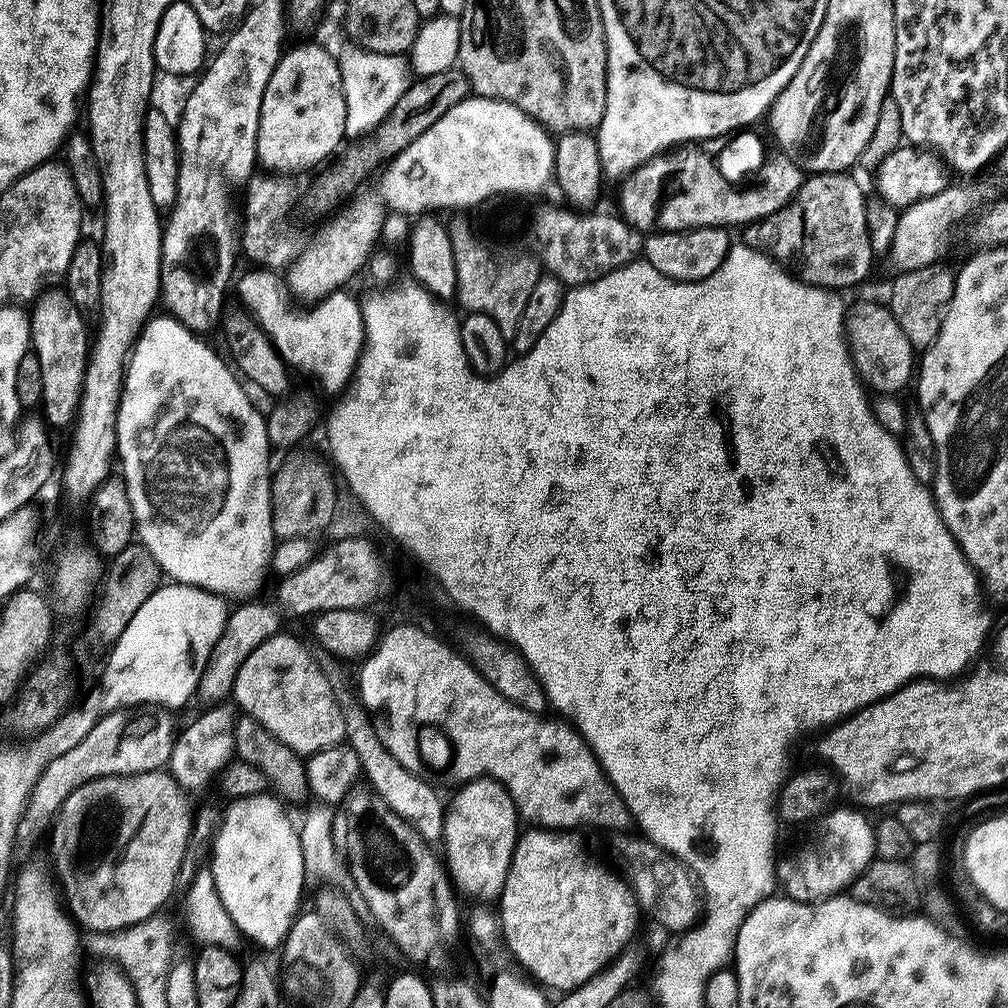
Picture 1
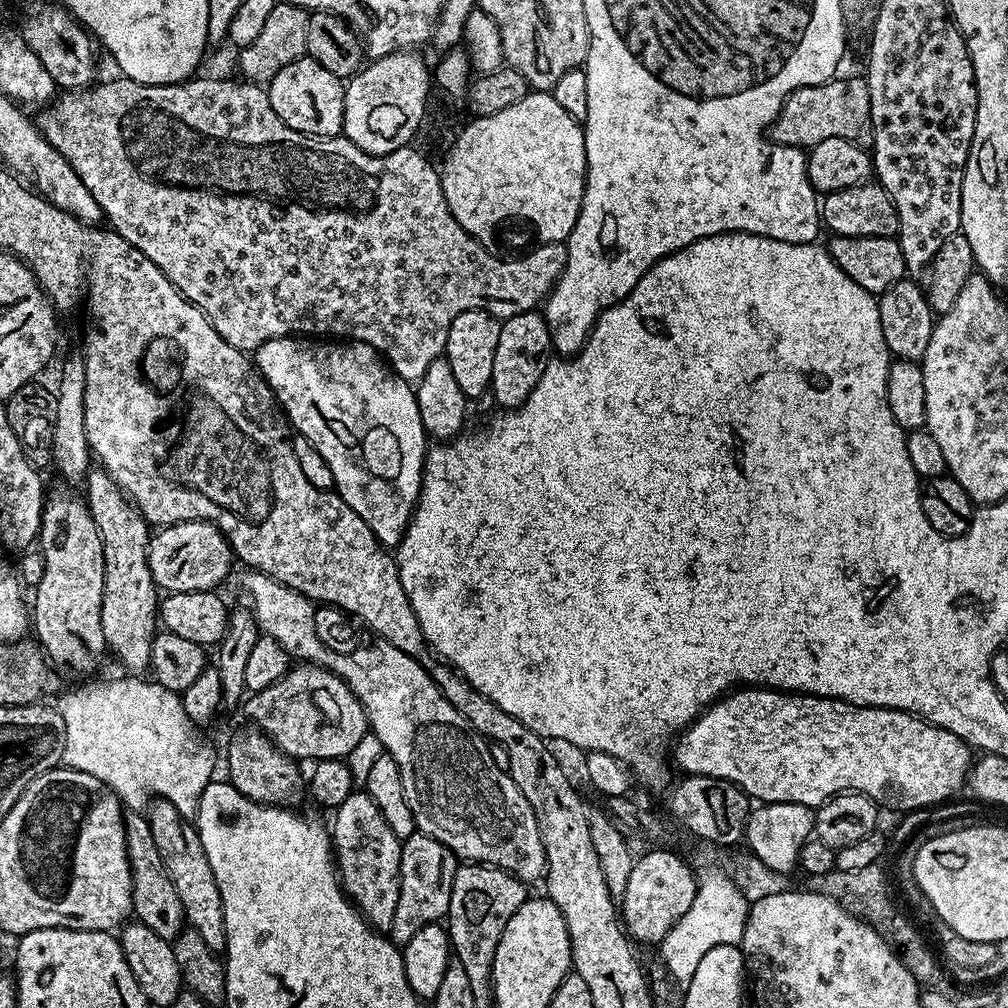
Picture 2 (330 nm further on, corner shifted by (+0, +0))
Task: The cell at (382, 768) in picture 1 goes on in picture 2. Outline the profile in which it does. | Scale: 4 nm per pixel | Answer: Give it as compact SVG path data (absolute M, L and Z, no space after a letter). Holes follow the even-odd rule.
M464 862L457 867L454 874L454 886L450 894L450 906L446 917L448 930L448 942L454 953L455 963L462 966L466 972L478 972L481 965L488 964L489 953L496 952L498 942L502 938L502 930L506 930L506 922L514 918L514 914L523 906L524 901L529 899L525 881L507 872L505 868L494 868L491 864L479 862Z

